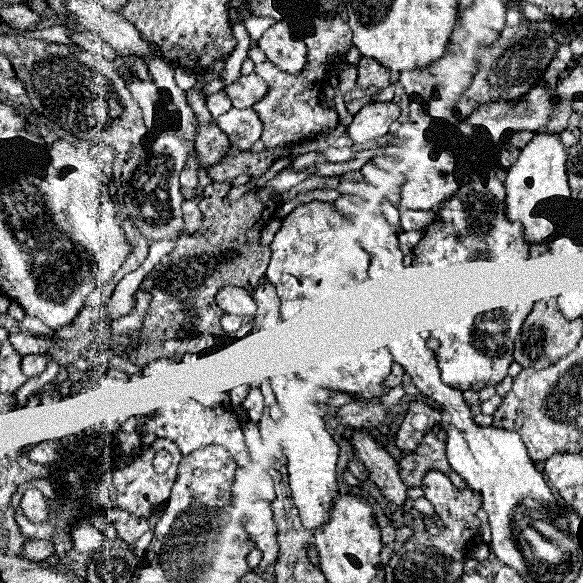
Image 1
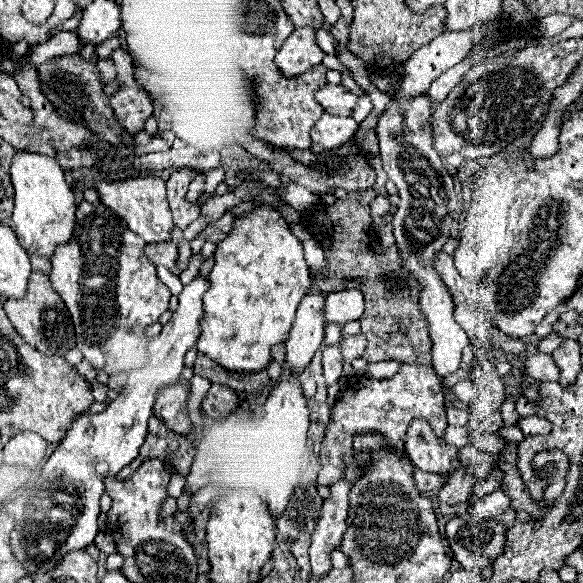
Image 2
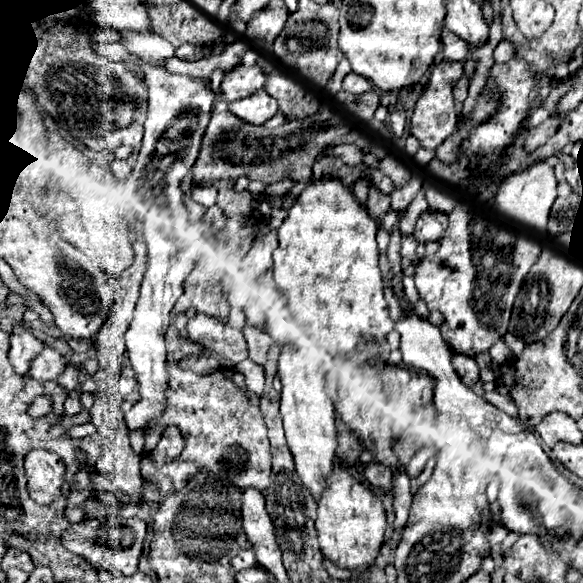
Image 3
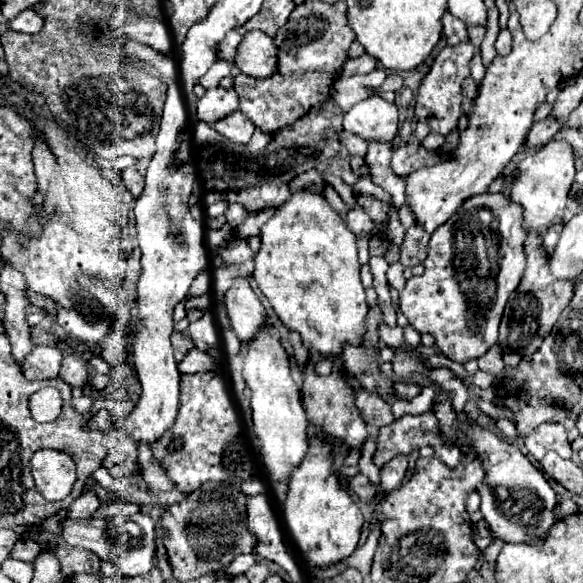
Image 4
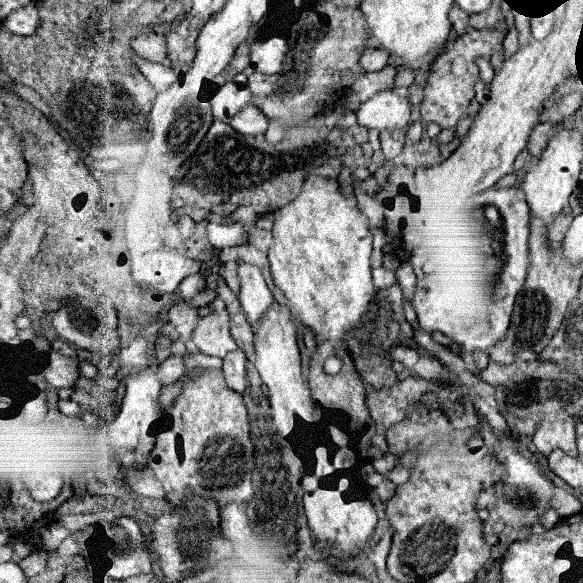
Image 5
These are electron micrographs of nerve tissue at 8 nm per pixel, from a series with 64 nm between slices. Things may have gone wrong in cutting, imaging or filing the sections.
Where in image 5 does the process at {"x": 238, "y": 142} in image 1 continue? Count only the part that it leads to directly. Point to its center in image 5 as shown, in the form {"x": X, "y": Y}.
{"x": 249, "y": 121}

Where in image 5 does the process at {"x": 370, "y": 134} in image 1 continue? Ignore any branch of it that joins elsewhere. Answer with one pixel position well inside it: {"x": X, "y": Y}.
{"x": 386, "y": 110}

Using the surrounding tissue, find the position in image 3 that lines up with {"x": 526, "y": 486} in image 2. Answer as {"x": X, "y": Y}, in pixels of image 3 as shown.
{"x": 63, "y": 487}

